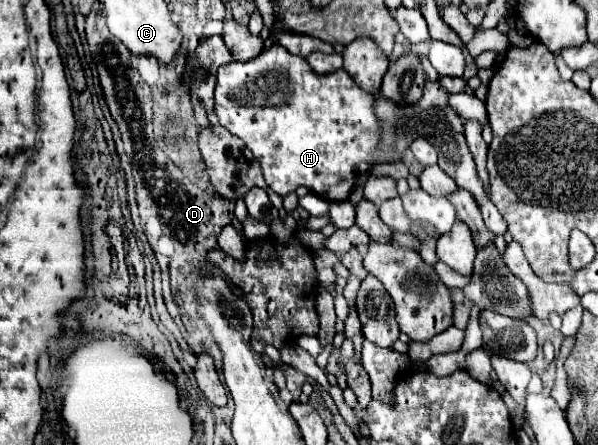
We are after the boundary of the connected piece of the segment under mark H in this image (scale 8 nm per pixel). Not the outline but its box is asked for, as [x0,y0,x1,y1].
[213,43,391,201]

